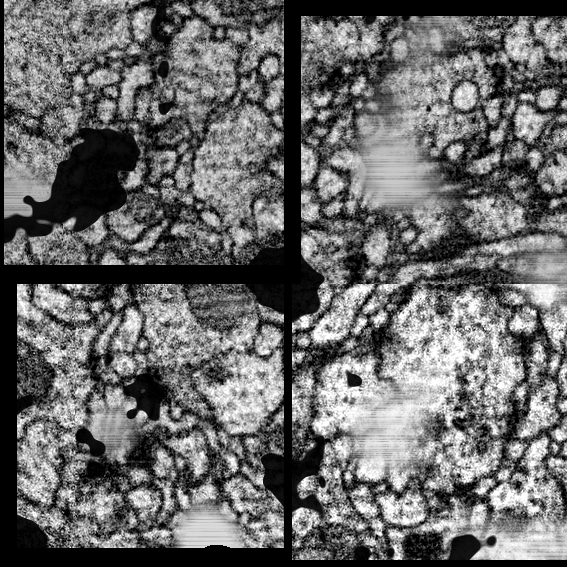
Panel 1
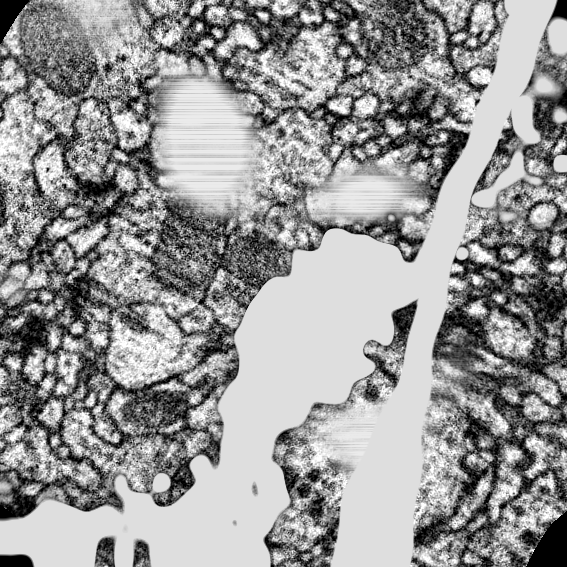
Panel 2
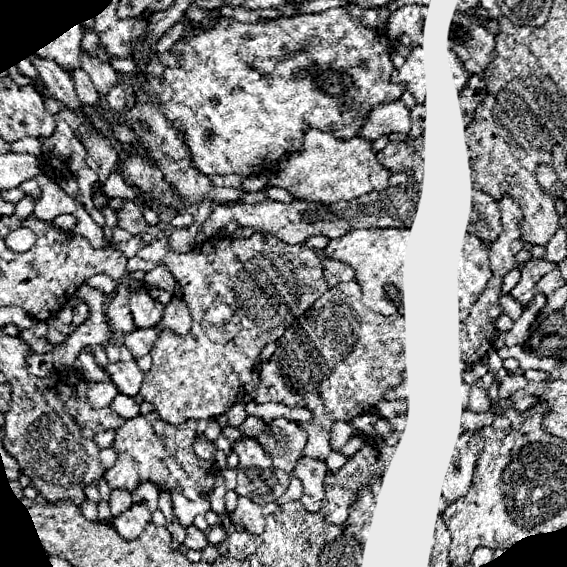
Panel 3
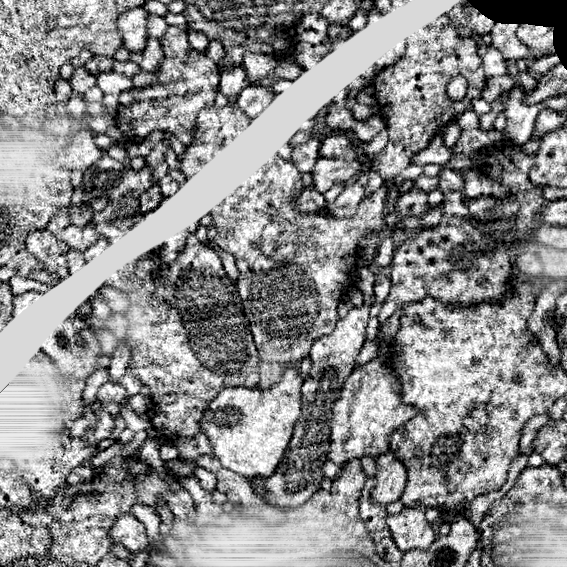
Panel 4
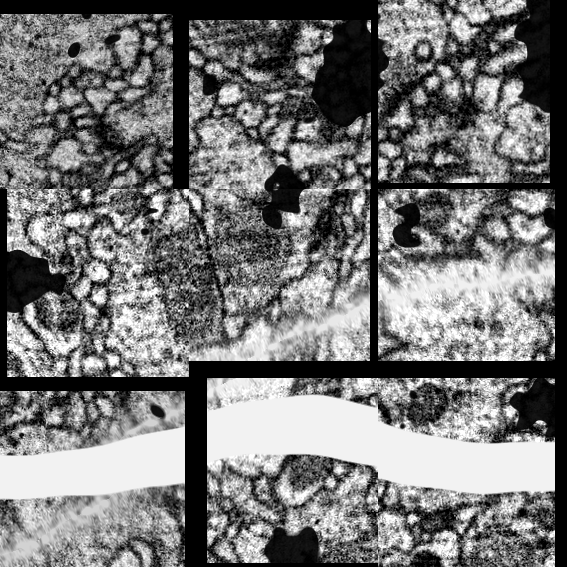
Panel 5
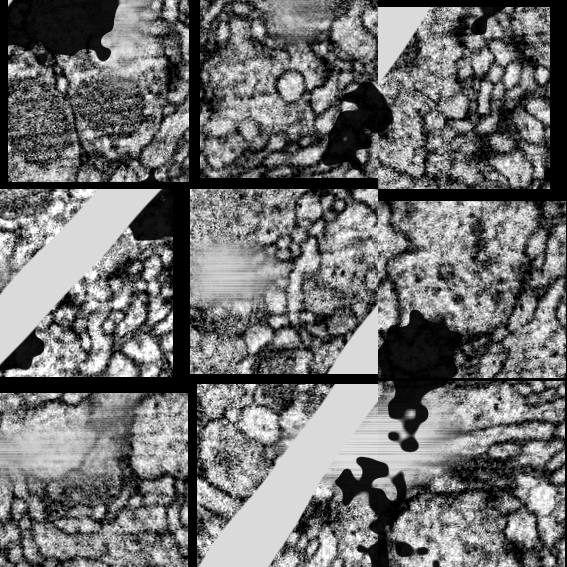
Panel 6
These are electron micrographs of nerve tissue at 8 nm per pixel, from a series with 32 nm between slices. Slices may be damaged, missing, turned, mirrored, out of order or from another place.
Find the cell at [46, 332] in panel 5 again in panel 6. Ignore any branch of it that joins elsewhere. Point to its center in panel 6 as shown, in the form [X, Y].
[227, 506]

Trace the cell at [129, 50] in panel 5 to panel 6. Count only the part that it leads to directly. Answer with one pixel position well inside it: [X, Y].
[308, 208]

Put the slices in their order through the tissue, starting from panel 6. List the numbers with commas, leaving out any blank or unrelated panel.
6, 1, 2, 3, 4, 5

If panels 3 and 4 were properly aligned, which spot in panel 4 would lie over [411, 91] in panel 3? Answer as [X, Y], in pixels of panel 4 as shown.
[400, 517]

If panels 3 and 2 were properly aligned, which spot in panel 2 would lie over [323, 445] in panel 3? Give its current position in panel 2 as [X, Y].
[134, 162]

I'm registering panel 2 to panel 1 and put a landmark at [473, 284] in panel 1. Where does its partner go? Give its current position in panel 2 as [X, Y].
[448, 401]

